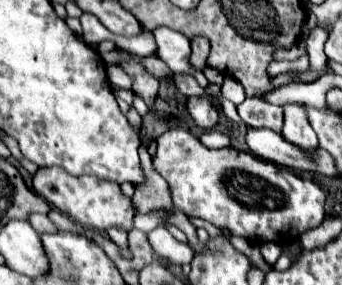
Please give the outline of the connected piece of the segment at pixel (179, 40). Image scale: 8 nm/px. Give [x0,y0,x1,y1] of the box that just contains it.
[154,27,210,89]

